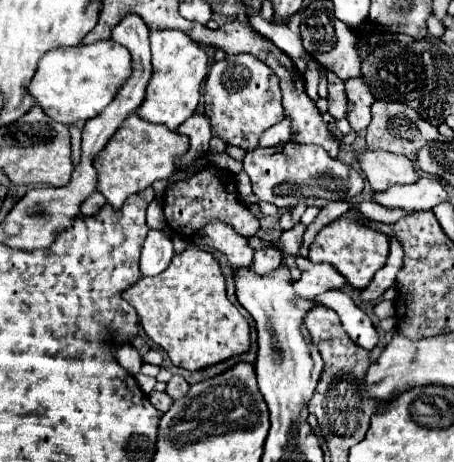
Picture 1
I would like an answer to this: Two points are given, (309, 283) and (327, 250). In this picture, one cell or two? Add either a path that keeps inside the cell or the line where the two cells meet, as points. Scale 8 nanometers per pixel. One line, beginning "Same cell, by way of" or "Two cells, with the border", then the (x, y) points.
Two cells, with the border (307, 258), (312, 263), (332, 265), (346, 279), (347, 284)

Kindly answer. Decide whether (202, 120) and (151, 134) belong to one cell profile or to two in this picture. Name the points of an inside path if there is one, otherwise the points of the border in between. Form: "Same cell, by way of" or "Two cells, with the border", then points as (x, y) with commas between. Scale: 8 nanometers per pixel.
Two cells, with the border (176, 132), (178, 132), (180, 135), (185, 135), (189, 139), (188, 152), (183, 157), (178, 159), (178, 163), (176, 165), (177, 170)

